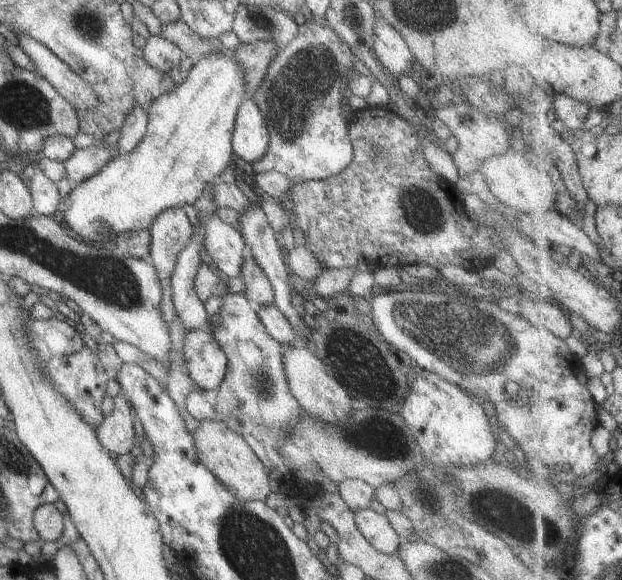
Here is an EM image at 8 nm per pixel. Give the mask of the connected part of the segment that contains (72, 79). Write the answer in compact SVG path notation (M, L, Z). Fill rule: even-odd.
M17 34L16 38L18 46L33 63L34 71L46 79L67 103L75 109L94 106L96 96L92 89L54 53L28 35Z

